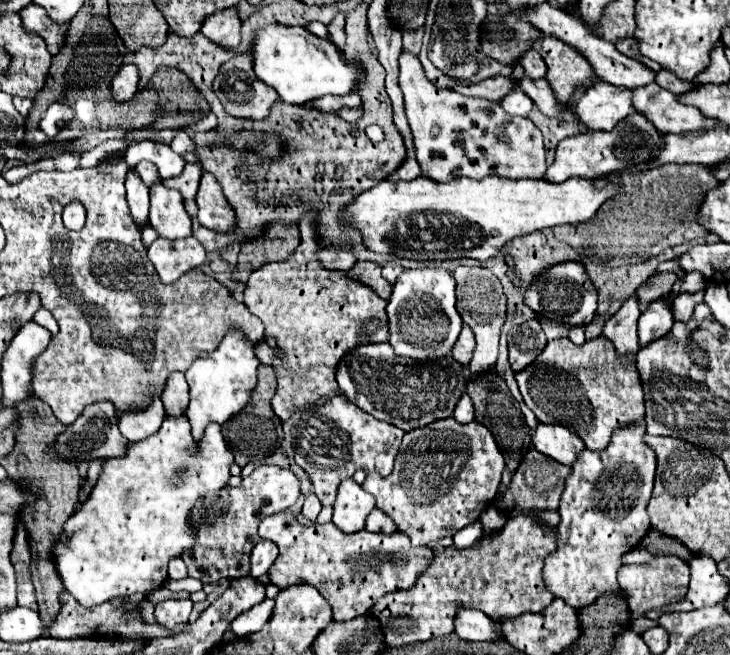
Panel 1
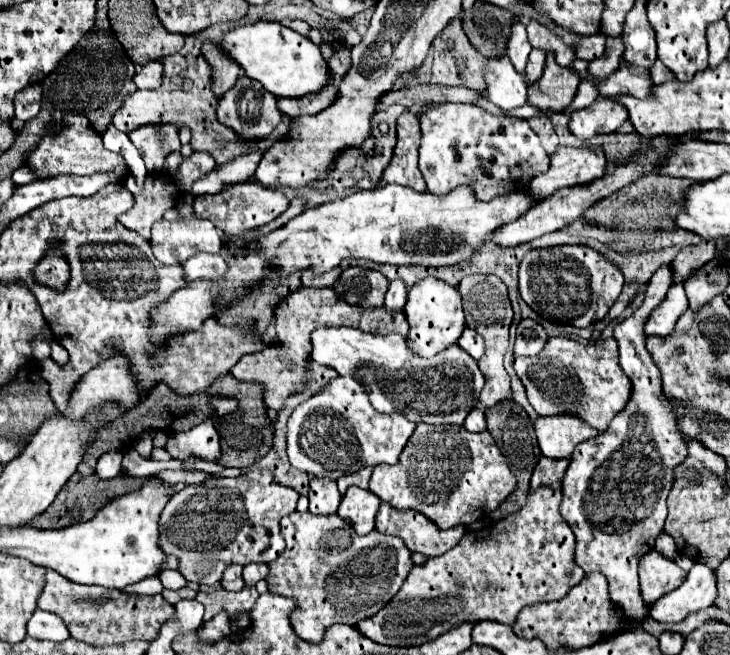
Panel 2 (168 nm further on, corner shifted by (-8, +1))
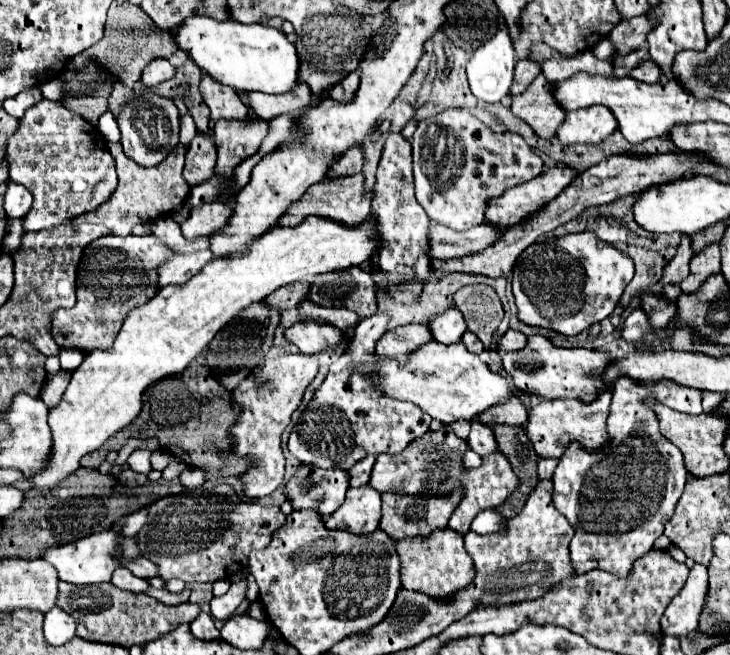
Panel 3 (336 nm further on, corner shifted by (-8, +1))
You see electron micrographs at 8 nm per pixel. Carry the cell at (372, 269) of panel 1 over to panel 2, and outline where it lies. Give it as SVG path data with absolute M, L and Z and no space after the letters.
M348 266L334 282L332 290L336 290L338 298L348 304L378 308L384 304L388 280L376 270Z

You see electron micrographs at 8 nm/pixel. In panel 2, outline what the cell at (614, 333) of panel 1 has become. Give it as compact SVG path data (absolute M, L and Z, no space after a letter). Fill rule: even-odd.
M660 266L656 274L650 278L644 304L624 322L616 324L614 338L618 342L620 350L620 366L624 374L628 374L632 384L632 394L628 400L628 406L616 414L616 418L610 422L608 430L604 430L602 436L592 438L576 446L570 458L570 466L562 478L562 502L560 502L560 514L570 524L572 532L576 534L576 564L586 572L602 572L610 582L610 598L630 616L630 622L634 626L640 626L642 620L648 616L648 608L644 606L640 598L638 588L638 560L654 548L654 542L658 534L664 530L666 520L666 498L674 484L674 468L684 462L686 458L686 440L680 434L680 428L676 426L676 412L672 410L672 402L664 398L660 370L654 366L648 350L646 350L646 334L644 334L644 320L650 316L650 312L662 302L668 288L674 284L674 274L670 266ZM662 480L662 488L656 490L654 482ZM644 616L644 618L642 618Z

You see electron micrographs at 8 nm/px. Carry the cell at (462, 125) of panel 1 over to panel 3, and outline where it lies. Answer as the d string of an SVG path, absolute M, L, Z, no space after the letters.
M444 110L428 118L424 124L418 124L412 136L412 156L418 202L424 206L430 220L450 226L454 230L468 230L484 222L490 198L504 194L508 188L520 182L528 182L528 178L536 178L538 174L542 174L544 168L542 158L526 144L526 140L520 134L508 130L492 132L492 128L484 126L468 110Z

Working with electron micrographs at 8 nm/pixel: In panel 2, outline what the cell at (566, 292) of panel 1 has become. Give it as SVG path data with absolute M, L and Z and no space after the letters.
M584 244L532 248L520 262L518 288L522 300L544 320L586 328L600 322L616 302L624 276L604 254Z

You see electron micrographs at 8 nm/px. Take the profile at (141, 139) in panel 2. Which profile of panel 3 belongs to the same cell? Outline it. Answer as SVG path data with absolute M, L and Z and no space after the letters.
M146 94L146 96L136 98L136 102L130 102L124 108L124 114L120 114L118 118L118 126L122 132L124 154L140 166L156 166L170 152L174 152L178 144L180 116L178 116L178 108L174 106L174 102L168 102L168 98Z

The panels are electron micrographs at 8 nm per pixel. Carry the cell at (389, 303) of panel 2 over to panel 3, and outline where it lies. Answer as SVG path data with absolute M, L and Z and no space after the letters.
M388 314L364 318L352 334L352 354L340 356L332 366L314 398L302 410L298 424L292 428L288 450L302 464L316 468L352 468L358 460L378 454L400 454L412 440L420 438L432 418L416 404L384 396L362 374L352 370L352 362L368 362L368 350L374 350L376 340L386 332Z

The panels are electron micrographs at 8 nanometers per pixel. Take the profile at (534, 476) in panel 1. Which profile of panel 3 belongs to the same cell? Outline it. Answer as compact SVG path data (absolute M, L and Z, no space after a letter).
M542 458L538 460L538 478L540 480L550 480L554 476L554 470L556 470L556 464L558 460L548 460L548 458Z

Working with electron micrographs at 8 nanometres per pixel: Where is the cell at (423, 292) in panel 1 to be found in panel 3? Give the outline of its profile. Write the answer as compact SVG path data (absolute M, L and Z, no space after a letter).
M450 308L442 314L432 314L428 320L428 328L436 342L452 344L452 342L460 342L462 334L466 332L466 322L458 308Z

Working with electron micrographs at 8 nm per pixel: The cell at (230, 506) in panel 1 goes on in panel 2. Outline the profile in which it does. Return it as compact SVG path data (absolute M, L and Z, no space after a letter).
M246 468L236 478L190 484L170 498L160 514L160 550L176 556L180 574L198 584L214 584L232 564L272 562L284 552L280 518L296 510L298 492L274 482L270 470Z

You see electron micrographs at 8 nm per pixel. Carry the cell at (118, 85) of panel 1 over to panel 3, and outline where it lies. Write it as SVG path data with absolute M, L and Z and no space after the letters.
M158 58L158 60L150 62L150 64L144 68L144 74L142 74L140 84L142 84L142 86L148 86L148 88L150 88L150 86L158 86L160 82L172 78L174 72L176 72L176 70L174 70L174 66L172 66L168 60Z

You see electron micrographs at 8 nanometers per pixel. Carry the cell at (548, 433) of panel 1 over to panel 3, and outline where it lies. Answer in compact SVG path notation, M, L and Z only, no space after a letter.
M612 392L600 394L600 398L592 402L580 400L540 400L534 408L530 408L530 418L526 424L526 434L532 440L534 450L542 458L562 458L570 442L580 442L588 450L598 450L608 434L606 434L606 418L610 408Z

